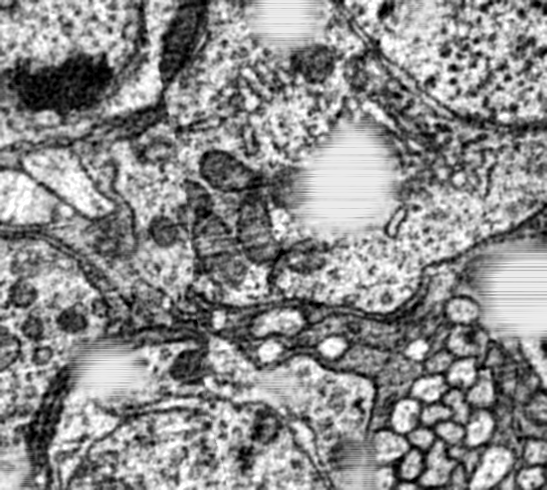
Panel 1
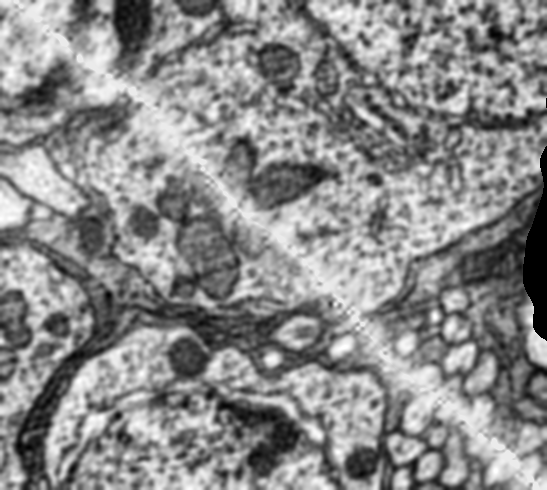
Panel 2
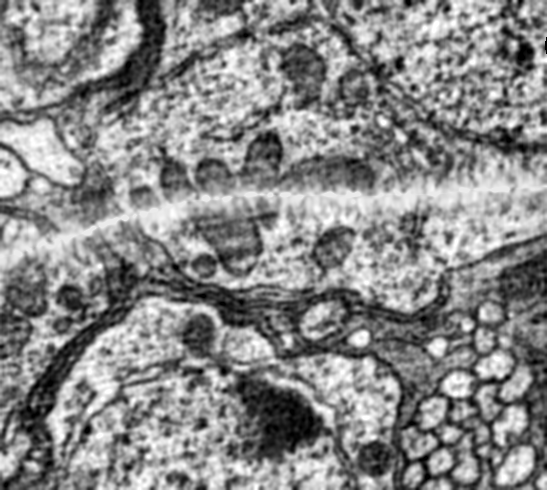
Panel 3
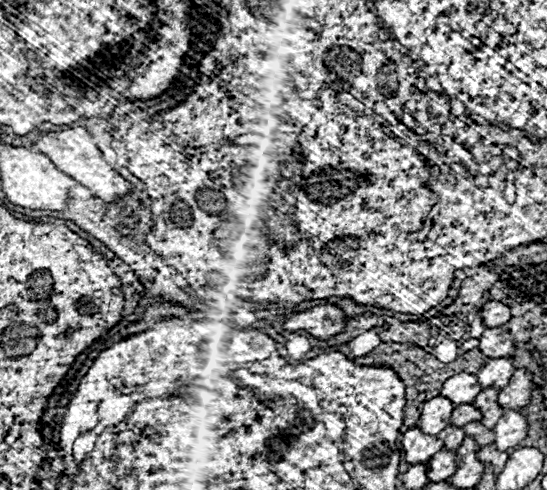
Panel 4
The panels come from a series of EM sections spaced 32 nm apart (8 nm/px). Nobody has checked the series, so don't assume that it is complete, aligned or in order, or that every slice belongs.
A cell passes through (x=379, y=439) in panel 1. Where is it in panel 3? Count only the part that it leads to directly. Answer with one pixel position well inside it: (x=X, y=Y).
(x=416, y=445)

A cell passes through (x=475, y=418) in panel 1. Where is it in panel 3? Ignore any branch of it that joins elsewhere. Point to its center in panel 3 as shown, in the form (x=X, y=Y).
(x=507, y=429)

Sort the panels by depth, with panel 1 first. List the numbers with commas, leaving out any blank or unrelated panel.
1, 4, 2, 3

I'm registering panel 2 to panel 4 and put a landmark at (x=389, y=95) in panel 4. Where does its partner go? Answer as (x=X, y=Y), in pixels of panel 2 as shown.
(x=328, y=92)

